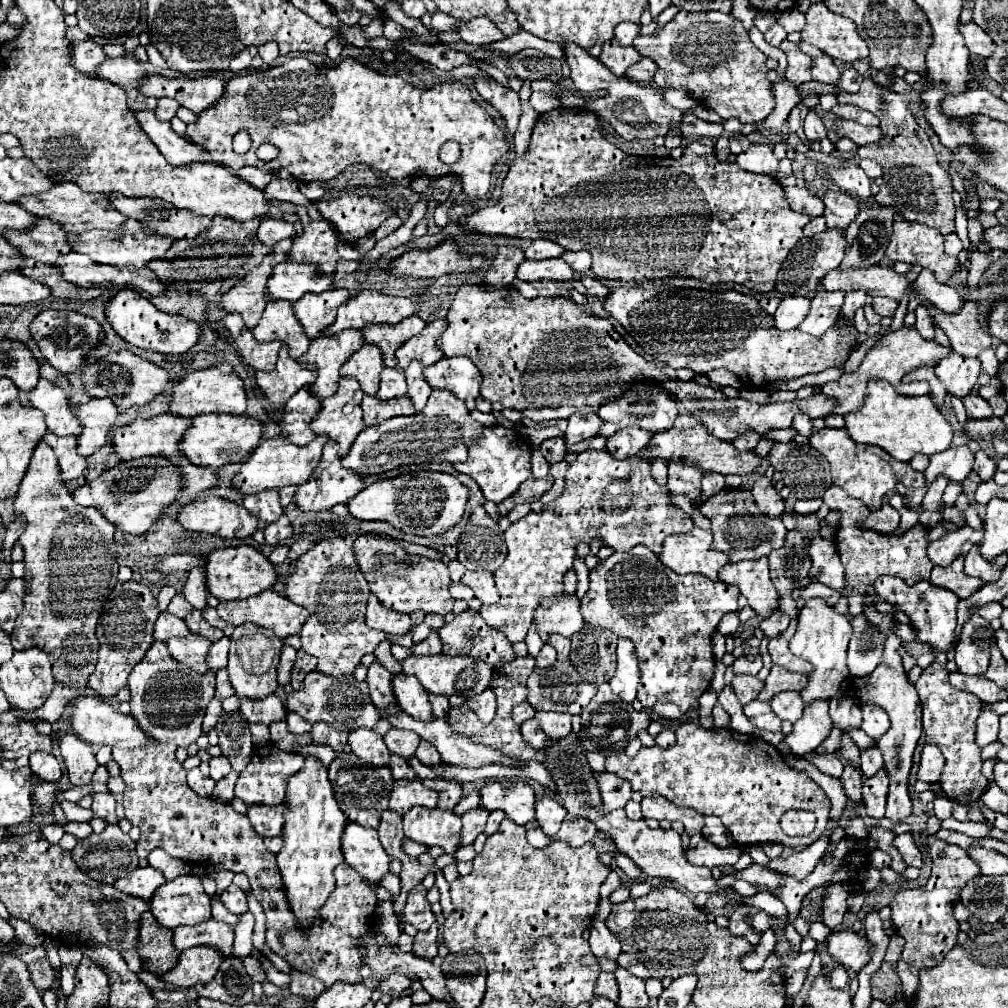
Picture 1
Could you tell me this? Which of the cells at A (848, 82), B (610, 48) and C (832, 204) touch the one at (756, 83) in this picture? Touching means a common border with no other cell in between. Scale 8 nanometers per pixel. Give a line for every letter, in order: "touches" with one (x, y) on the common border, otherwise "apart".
A: apart
B: touches (637, 50)
C: apart

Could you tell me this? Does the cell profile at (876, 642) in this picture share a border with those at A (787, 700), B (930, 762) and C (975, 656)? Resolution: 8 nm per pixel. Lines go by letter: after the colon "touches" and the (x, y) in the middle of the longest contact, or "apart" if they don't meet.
A: apart
B: apart
C: apart

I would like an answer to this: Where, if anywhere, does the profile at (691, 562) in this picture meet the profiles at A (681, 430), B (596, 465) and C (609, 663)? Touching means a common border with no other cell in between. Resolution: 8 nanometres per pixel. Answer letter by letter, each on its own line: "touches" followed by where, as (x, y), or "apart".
A: apart
B: touches (673, 535)
C: apart

